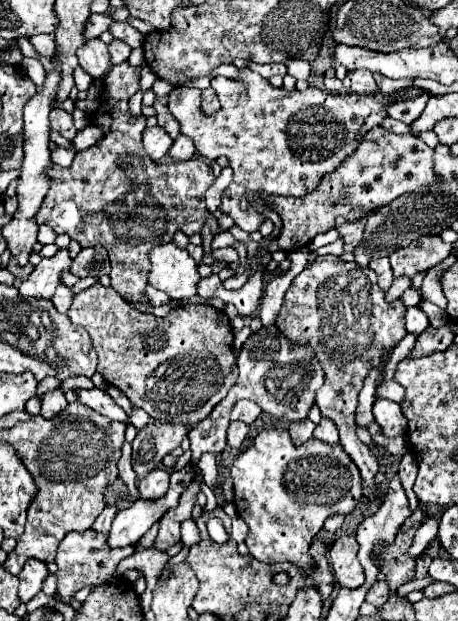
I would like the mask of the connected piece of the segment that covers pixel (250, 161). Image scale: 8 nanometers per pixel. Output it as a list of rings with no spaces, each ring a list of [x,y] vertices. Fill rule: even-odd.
[[[247,67],[239,71],[237,79],[227,77],[215,77],[211,81],[211,87],[216,91],[220,101],[221,111],[207,117],[201,115],[201,90],[189,87],[175,87],[169,93],[169,111],[173,117],[181,123],[181,133],[187,135],[195,149],[209,159],[215,157],[227,157],[229,165],[233,169],[233,181],[223,191],[219,211],[229,215],[237,227],[241,227],[247,233],[253,233],[259,229],[259,225],[265,221],[257,209],[251,205],[249,211],[239,209],[239,199],[243,195],[253,197],[255,193],[261,193],[261,201],[265,203],[265,197],[269,195],[285,195],[285,197],[301,197],[305,193],[311,193],[313,187],[321,181],[323,175],[333,171],[357,143],[361,143],[361,135],[365,135],[369,129],[381,123],[385,117],[385,107],[393,101],[391,97],[377,95],[331,95],[327,91],[321,91],[317,87],[309,87],[305,91],[287,91],[287,89],[275,89],[267,79],[261,75],[253,75]]]

